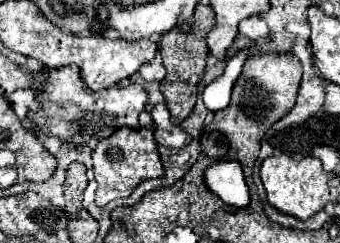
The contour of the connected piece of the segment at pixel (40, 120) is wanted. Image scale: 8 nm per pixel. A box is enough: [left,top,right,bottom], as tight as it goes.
[29,66,147,146]

